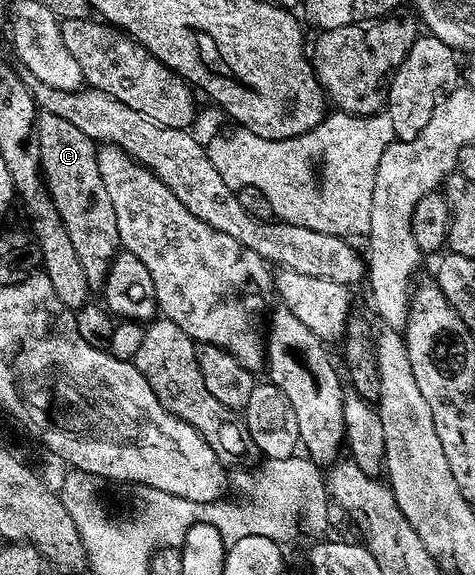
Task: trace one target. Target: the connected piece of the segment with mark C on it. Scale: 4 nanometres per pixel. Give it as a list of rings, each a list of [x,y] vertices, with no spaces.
[[[43,112],[38,114],[38,138],[46,190],[60,213],[68,239],[72,239],[72,247],[76,247],[76,255],[80,255],[80,267],[88,275],[91,290],[101,290],[110,261],[120,252],[120,242],[112,198],[104,188],[104,179],[100,179],[96,142],[84,135],[80,127],[72,127],[68,119]]]

